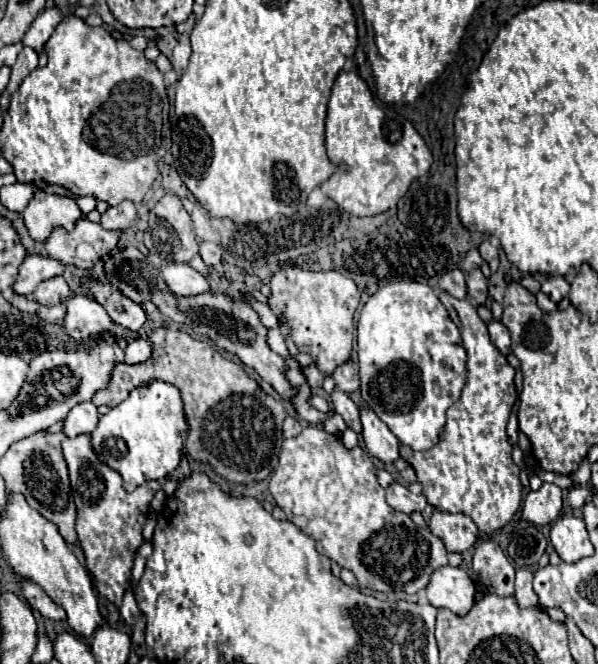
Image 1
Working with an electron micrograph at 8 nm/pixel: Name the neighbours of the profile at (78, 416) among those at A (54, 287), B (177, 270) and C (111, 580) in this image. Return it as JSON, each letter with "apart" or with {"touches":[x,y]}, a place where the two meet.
{"A":"apart","B":"apart","C":{"touches":[77,435]}}

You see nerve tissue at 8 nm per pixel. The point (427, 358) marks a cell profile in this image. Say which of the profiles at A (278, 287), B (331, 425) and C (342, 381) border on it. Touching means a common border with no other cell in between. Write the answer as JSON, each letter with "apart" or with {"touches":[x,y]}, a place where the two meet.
{"A":{"touches":[354,328]},"B":"apart","C":{"touches":[358,373]}}

